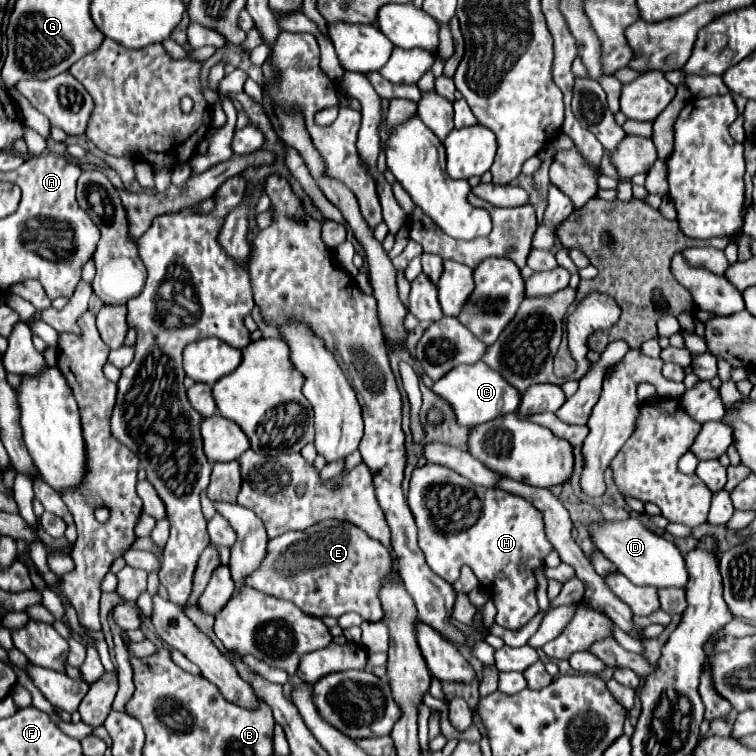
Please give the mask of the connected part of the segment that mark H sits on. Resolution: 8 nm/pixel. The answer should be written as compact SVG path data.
M424 464L422 468L414 468L412 472L408 508L418 526L418 546L434 574L454 584L460 576L460 568L470 566L480 582L480 588L492 594L492 602L498 610L496 624L502 628L518 630L536 616L538 612L536 570L544 566L544 558L554 548L544 532L544 520L540 512L536 512L536 508L532 508L528 500L516 494L500 492L496 488L478 486L466 480L464 476L452 472L450 468L438 464Z

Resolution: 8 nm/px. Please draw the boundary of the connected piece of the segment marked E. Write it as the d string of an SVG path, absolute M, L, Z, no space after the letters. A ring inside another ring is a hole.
M324 520L304 532L286 532L268 540L262 564L244 578L246 586L294 602L308 616L360 614L366 622L384 618L378 590L392 568L390 552L350 522Z

